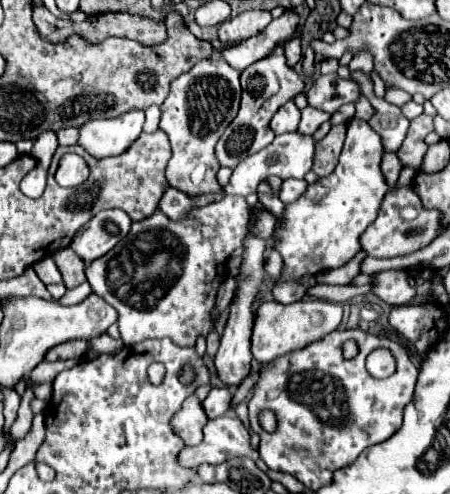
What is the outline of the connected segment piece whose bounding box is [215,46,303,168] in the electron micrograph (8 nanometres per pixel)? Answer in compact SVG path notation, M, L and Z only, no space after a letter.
M277 46L271 56L255 62L253 66L249 66L241 72L241 86L243 86L243 96L241 96L239 114L227 126L227 130L223 132L223 136L215 148L215 156L217 156L219 164L227 166L227 168L235 168L241 160L259 152L275 138L273 130L269 128L269 122L271 122L273 114L279 110L279 106L283 106L287 100L295 98L303 90L303 78L285 64L283 46Z

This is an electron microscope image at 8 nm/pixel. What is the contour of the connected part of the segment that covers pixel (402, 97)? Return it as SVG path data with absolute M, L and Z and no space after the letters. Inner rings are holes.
M387 88L385 100L391 102L391 104L395 104L395 106L403 106L405 102L411 100L411 94L409 92L403 92L401 88Z

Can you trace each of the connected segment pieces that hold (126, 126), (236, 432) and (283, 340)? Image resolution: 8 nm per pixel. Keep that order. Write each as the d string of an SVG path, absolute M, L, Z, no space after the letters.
M127 112L117 118L99 118L89 120L79 130L79 144L95 158L117 156L125 152L143 132L145 114Z
M219 416L205 424L203 442L199 446L185 448L179 456L181 464L187 468L197 468L199 464L221 464L237 456L249 456L255 460L255 448L251 446L251 436L239 418Z
M303 298L295 304L281 304L275 300L267 300L259 306L255 314L255 326L253 326L253 338L251 338L251 352L253 358L259 364L271 362L273 358L301 350L321 338L325 338L329 332L335 332L343 316L341 304L327 302L327 300L313 300L313 298Z

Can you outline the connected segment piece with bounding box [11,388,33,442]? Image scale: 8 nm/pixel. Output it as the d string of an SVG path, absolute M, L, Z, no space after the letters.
M27 388L23 400L21 400L21 408L19 408L19 416L15 420L15 424L11 426L11 440L19 440L23 438L29 430L31 430L31 420L33 420L33 412L31 412L31 406L29 402L33 400L33 392Z

